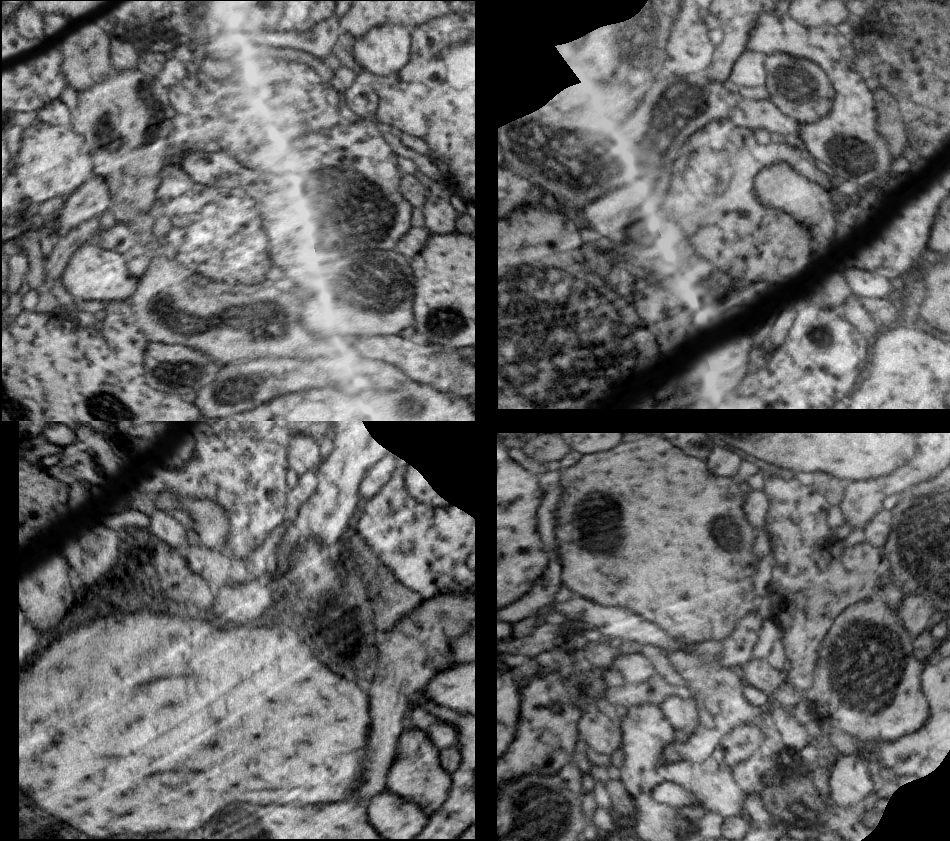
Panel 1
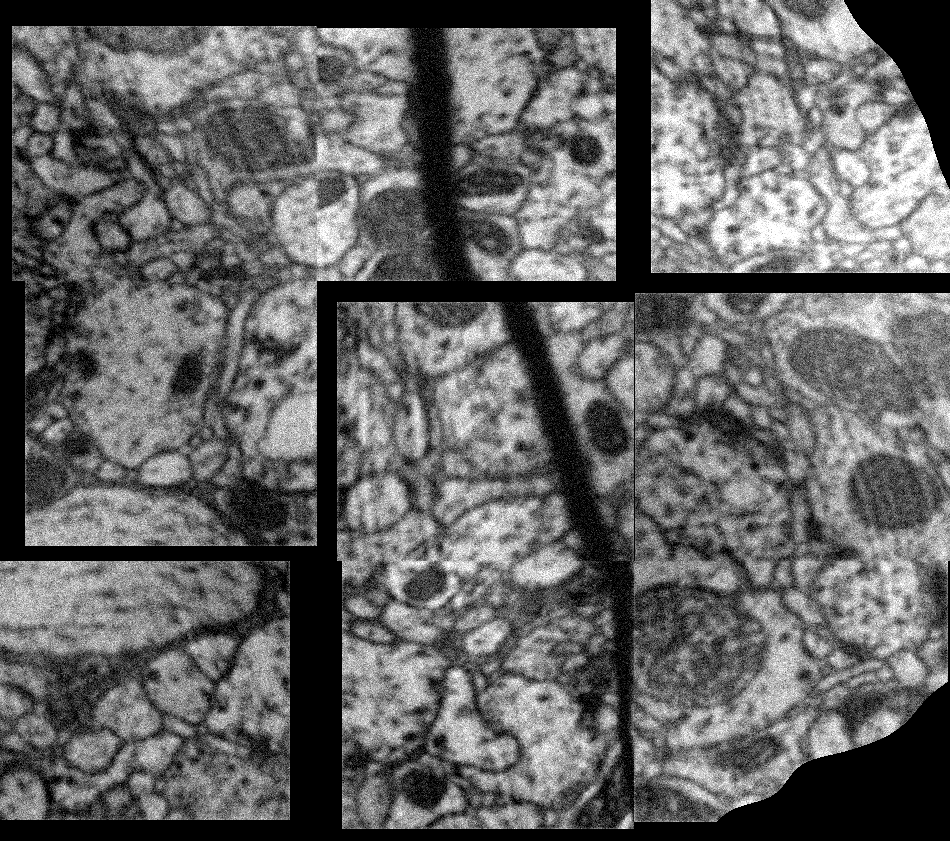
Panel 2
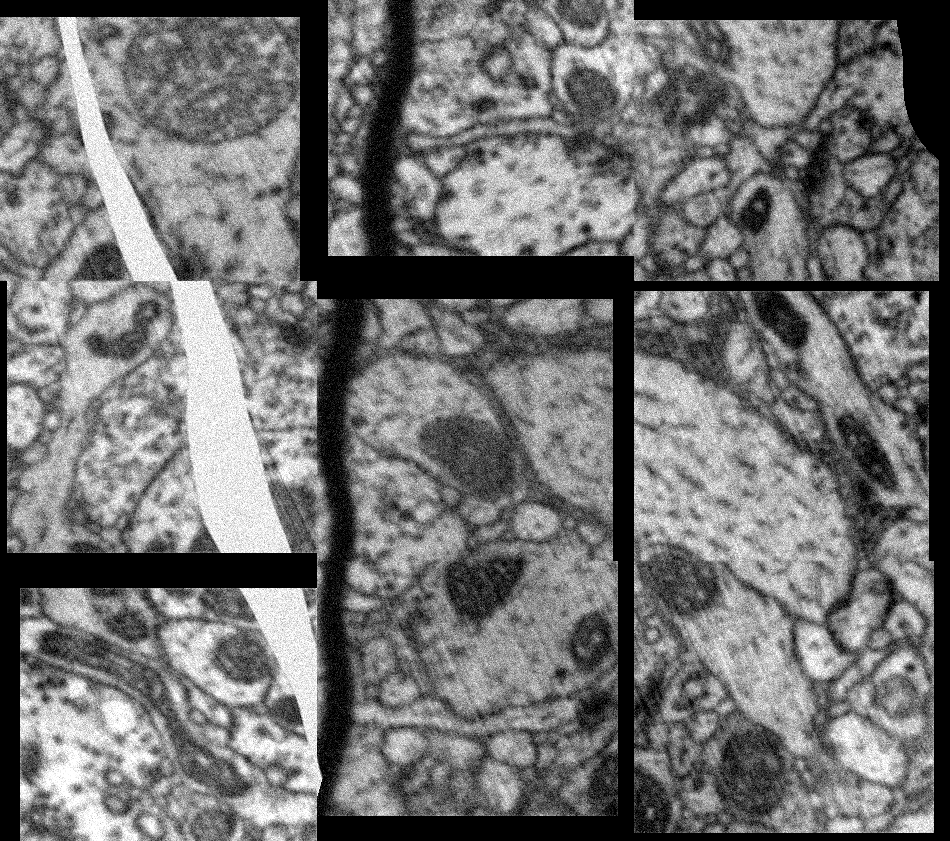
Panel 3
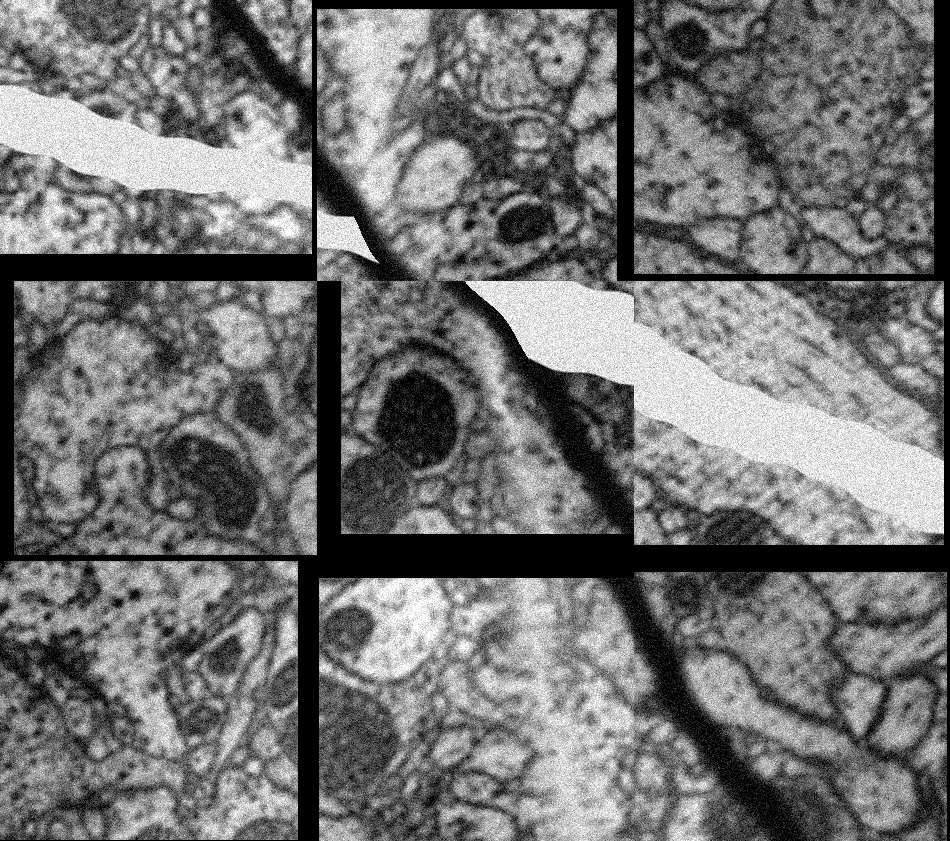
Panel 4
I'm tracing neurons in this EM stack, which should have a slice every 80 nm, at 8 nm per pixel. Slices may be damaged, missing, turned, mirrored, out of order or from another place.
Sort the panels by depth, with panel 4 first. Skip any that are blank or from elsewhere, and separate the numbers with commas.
4, 2, 1, 3

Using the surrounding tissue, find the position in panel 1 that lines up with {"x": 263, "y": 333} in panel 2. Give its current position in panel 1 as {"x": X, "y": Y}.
{"x": 519, "y": 549}

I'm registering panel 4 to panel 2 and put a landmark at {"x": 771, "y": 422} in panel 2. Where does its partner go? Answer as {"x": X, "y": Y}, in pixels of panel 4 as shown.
{"x": 193, "y": 14}

